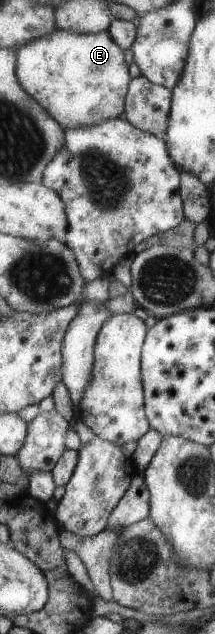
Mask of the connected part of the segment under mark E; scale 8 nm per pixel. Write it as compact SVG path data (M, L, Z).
M58 28L54 33L50 35L44 35L44 37L38 37L30 43L26 43L22 49L19 49L18 60L18 76L23 87L39 102L47 108L47 111L51 112L51 115L63 125L66 131L70 128L80 127L92 127L97 124L103 123L105 120L111 118L121 118L126 110L126 96L130 90L130 73L128 73L128 63L124 59L124 49L120 47L120 44L112 37L110 30L103 31L102 33L74 33L74 31L66 31L65 29Z

